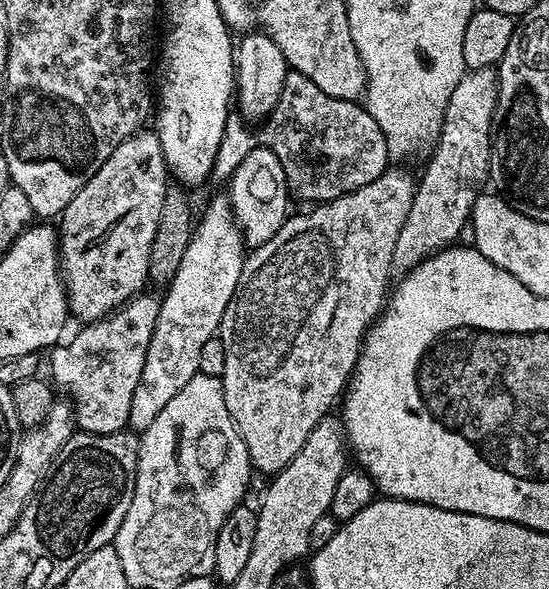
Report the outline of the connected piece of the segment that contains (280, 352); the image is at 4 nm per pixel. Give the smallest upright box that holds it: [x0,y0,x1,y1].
[218,167,417,475]

